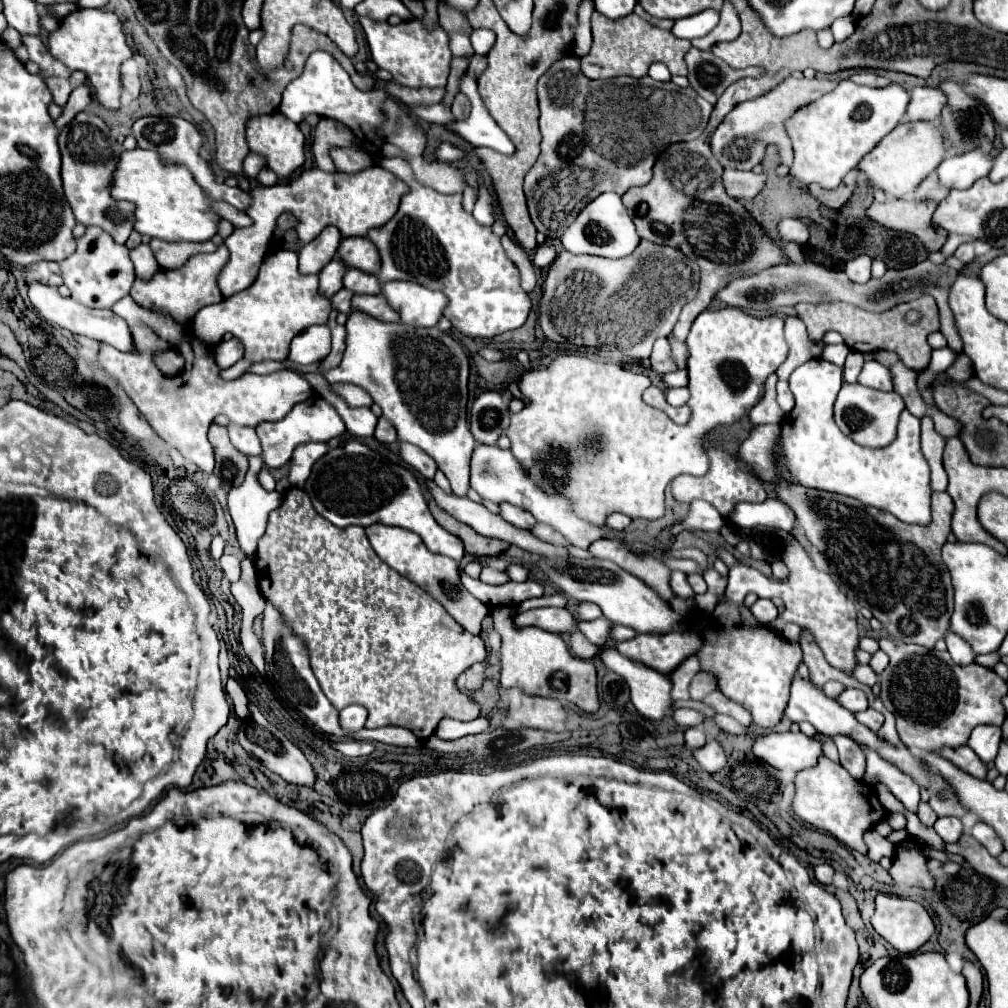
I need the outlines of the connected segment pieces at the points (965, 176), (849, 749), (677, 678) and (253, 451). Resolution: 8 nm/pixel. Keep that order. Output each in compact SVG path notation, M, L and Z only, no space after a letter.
M971 150L969 154L947 156L937 166L939 184L949 190L969 188L975 180L987 176L993 166L993 158L989 154L981 154L981 150Z
M837 736L833 740L835 740L837 748L839 748L841 766L855 780L861 780L861 776L865 774L865 754L863 754L863 750L857 746L857 742L853 742L851 738L845 738L845 736Z
M689 656L687 660L683 660L671 674L667 674L669 682L671 682L671 698L673 700L689 700L689 682L691 678L699 672L699 662L697 656Z
M229 426L229 438L233 446L245 456L261 456L261 444L253 428L245 426Z

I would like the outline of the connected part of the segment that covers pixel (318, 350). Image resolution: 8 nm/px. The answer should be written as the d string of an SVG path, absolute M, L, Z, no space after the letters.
M311 326L309 330L297 334L291 342L289 360L309 366L321 362L331 352L331 330L329 326Z

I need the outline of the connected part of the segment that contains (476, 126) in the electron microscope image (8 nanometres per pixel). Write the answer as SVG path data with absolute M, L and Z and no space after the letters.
M471 76L459 78L459 92L465 92L465 96L471 100L471 114L467 120L461 120L448 125L447 130L469 142L471 146L487 146L501 154L513 154L515 146L507 138L507 134L495 124L495 120L489 116L487 108L483 106L479 94L477 94L477 82Z

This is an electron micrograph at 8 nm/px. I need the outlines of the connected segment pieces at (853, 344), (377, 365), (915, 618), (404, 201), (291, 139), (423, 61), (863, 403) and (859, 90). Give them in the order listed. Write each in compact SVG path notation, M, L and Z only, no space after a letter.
M913 302L897 304L891 310L885 310L881 314L873 314L849 304L835 304L835 308L809 308L809 306L797 306L799 318L807 324L807 332L813 340L821 340L825 332L835 330L843 336L845 344L851 350L857 352L877 352L877 350L889 350L895 352L905 366L911 370L925 370L931 360L931 346L927 344L927 334L939 330L937 318L919 318L915 324L907 322L905 316L909 310L915 310Z
M351 312L345 328L347 348L341 364L325 374L329 384L355 384L367 390L373 402L381 406L383 416L395 426L397 438L429 454L447 476L453 494L467 496L469 460L477 444L467 424L469 358L461 344L437 328L377 322L361 312Z
M779 482L777 498L783 500L795 516L799 518L801 528L805 530L805 536L809 542L827 558L831 576L845 584L849 590L853 590L859 606L865 606L873 612L873 616L883 624L883 628L889 632L891 638L901 640L905 644L921 644L927 648L933 648L937 640L945 636L949 630L949 618L953 612L953 588L951 588L951 576L941 562L941 546L947 540L947 534L951 532L951 512L953 502L947 492L935 492L933 494L933 520L929 526L909 526L903 522L897 522L891 514L885 514L883 510L865 506L857 502L855 498L821 492L821 490L809 490L795 484Z
M415 180L409 182L409 186L411 192L401 198L397 214L387 224L373 228L367 234L381 256L381 270L377 274L379 282L385 284L391 280L409 280L429 290L443 292L449 300L443 316L453 324L453 328L469 338L493 338L523 326L531 310L531 300L527 292L521 290L517 268L505 256L501 242L491 228L477 224L475 218L461 208L461 194L437 194Z
M281 112L249 118L245 128L247 128L249 150L261 154L267 160L267 168L271 168L281 182L289 180L291 174L303 166L303 162L305 162L305 148L303 148L305 136L299 130L299 126L295 122L289 122L289 118L285 118Z
M359 18L359 22L365 30L373 62L379 68L391 72L395 82L409 88L421 88L421 86L437 88L447 84L451 50L447 34L441 26L425 30L417 20L405 20L399 26L389 26L387 22L373 22L369 18Z
M843 382L837 402L835 402L835 422L839 430L849 436L853 442L861 446L881 448L893 442L895 428L899 422L899 414L903 412L903 400L897 392L881 392L881 390L869 390L861 384L847 384Z
M843 80L833 92L799 108L785 120L785 130L795 152L795 160L789 170L791 184L797 190L805 190L813 182L821 188L837 188L841 178L905 118L907 102L909 94L899 84L869 88Z

